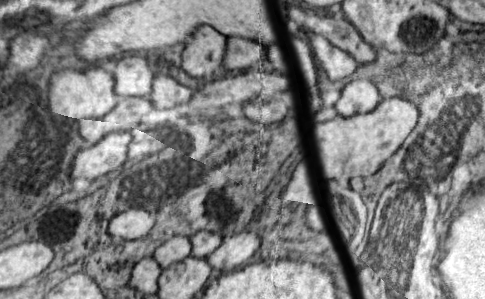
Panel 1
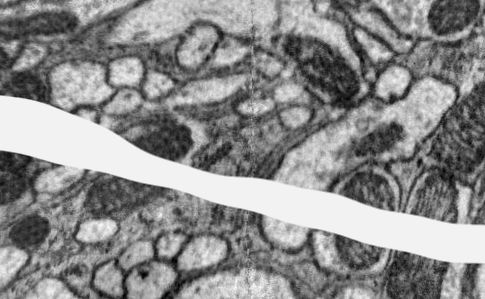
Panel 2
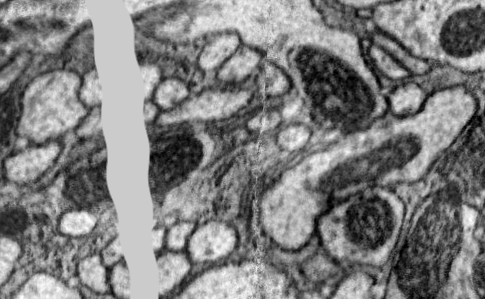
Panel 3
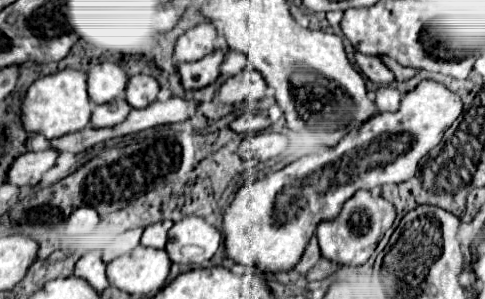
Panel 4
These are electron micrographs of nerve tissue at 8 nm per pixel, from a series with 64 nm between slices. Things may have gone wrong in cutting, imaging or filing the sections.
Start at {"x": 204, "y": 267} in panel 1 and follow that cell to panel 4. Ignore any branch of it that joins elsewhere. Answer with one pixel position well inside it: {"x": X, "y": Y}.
{"x": 144, "y": 271}

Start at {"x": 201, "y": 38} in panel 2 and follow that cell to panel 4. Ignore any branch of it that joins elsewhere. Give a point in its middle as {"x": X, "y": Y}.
{"x": 199, "y": 41}

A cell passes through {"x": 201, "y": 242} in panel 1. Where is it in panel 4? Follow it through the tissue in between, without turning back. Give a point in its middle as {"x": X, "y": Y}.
{"x": 155, "y": 237}

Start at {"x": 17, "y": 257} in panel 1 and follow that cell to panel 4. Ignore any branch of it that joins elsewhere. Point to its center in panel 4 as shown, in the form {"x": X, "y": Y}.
{"x": 2, "y": 262}

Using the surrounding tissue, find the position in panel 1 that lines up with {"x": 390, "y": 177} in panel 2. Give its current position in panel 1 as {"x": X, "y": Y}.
{"x": 350, "y": 197}

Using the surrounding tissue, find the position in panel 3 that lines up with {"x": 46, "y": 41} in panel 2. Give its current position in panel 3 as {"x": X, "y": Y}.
{"x": 34, "y": 46}

